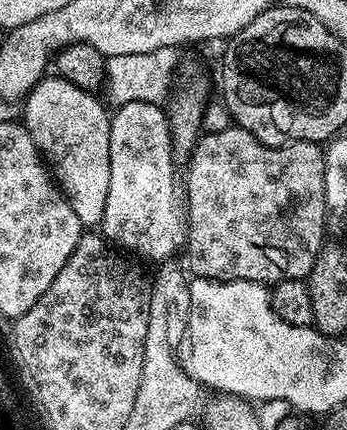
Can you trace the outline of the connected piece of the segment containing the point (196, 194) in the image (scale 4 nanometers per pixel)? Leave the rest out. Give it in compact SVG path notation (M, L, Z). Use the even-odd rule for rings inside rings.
M229 127L224 130L214 131L213 133L205 132L200 138L196 140L196 146L192 149L192 152L188 154L186 158L186 164L188 164L188 189L186 187L186 208L187 208L187 244L186 252L188 251L188 265L186 269L193 278L205 277L207 281L259 281L261 285L271 286L277 281L298 281L307 278L311 273L312 267L316 262L321 249L326 244L326 238L324 238L324 213L329 212L328 204L324 198L324 149L315 141L294 141L286 145L263 145L258 139L254 139L254 135L250 135L250 131L239 127Z

